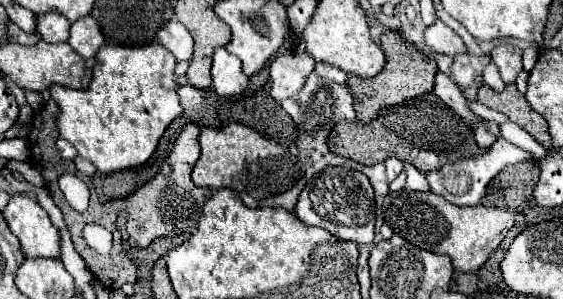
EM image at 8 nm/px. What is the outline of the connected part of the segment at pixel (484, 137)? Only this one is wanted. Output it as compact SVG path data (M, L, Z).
M480 119L474 129L474 136L477 145L482 148L489 148L497 139L494 135L489 134L487 126Z

